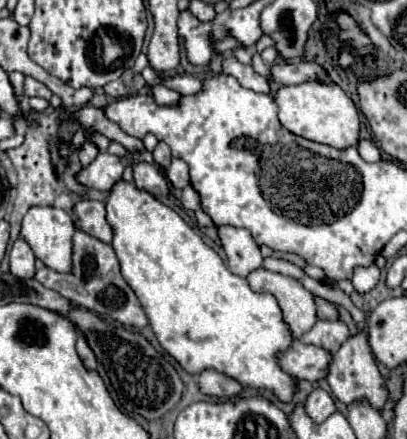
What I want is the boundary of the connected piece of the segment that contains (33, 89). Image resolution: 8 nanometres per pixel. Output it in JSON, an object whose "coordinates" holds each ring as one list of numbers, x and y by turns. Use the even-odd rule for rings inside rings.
{"coordinates":[[26,76,26,80,24,80,24,94,26,96,40,96,40,98,46,98,46,100,52,98,52,92,42,82,38,82,30,76]]}

